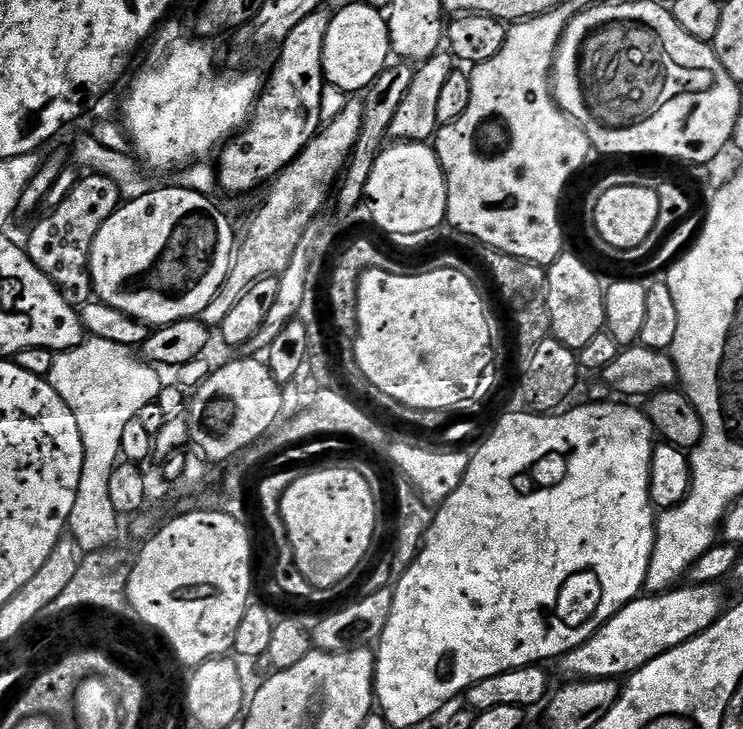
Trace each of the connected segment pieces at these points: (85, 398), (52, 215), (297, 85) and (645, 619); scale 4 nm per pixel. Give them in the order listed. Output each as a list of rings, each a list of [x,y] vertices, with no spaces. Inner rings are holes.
[[[96,336],[85,338],[78,346],[54,355],[54,366],[50,366],[46,379],[54,386],[58,398],[70,406],[84,447],[82,482],[78,482],[78,498],[74,498],[74,510],[70,510],[67,526],[81,553],[102,551],[117,543],[122,517],[114,510],[114,502],[110,502],[110,474],[114,474],[122,460],[120,451],[126,422],[134,420],[160,397],[162,379],[156,372],[159,371],[131,347]]]
[[[95,174],[80,178],[59,206],[47,213],[45,220],[37,219],[28,236],[28,257],[55,282],[60,293],[74,306],[84,306],[93,299],[92,272],[88,269],[94,238],[98,230],[116,213],[122,203],[122,193],[113,180]]]
[[[321,10],[310,14],[310,18],[302,18],[294,30],[279,45],[280,61],[272,72],[272,77],[267,77],[266,87],[261,91],[259,100],[256,101],[256,109],[252,112],[252,118],[239,134],[232,137],[227,144],[219,149],[218,175],[219,187],[225,192],[233,192],[236,196],[242,196],[246,192],[252,192],[272,182],[284,169],[293,164],[302,154],[306,145],[316,137],[316,133],[322,127],[322,96],[325,86],[324,67],[322,66],[322,46],[326,42],[326,30],[330,30],[332,12]]]
[[[689,583],[688,588],[684,587],[677,586],[659,594],[641,594],[631,600],[589,640],[582,642],[582,646],[559,657],[561,674],[572,682],[627,678],[654,658],[690,642],[724,615],[726,603],[717,585]]]

